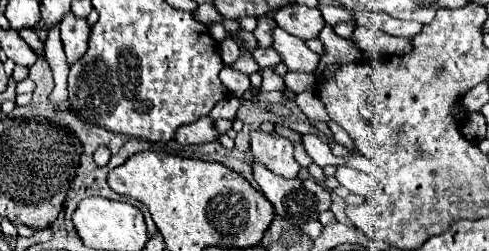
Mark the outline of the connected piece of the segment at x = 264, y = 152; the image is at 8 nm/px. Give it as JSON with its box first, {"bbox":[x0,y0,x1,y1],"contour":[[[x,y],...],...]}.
{"bbox":[251,132,301,178],"contour":[[[251,132],[251,154],[271,172],[283,178],[295,178],[301,168],[293,158],[293,144],[275,132]]]}

